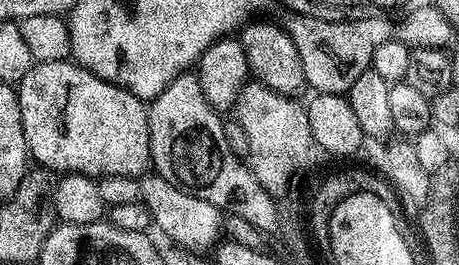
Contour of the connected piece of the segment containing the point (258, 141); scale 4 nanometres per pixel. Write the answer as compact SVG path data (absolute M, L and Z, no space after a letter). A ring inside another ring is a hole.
M251 80L244 86L235 103L234 113L245 133L249 136L249 165L257 180L273 196L279 196L291 182L295 169L303 162L303 157L313 150L313 139L309 128L309 116L302 105L295 103L294 97L278 94Z

